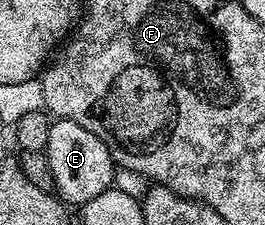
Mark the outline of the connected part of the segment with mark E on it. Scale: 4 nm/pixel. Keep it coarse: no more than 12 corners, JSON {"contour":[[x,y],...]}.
{"contour":[[55,118],[45,151],[54,193],[82,208],[112,189],[109,148]]}

